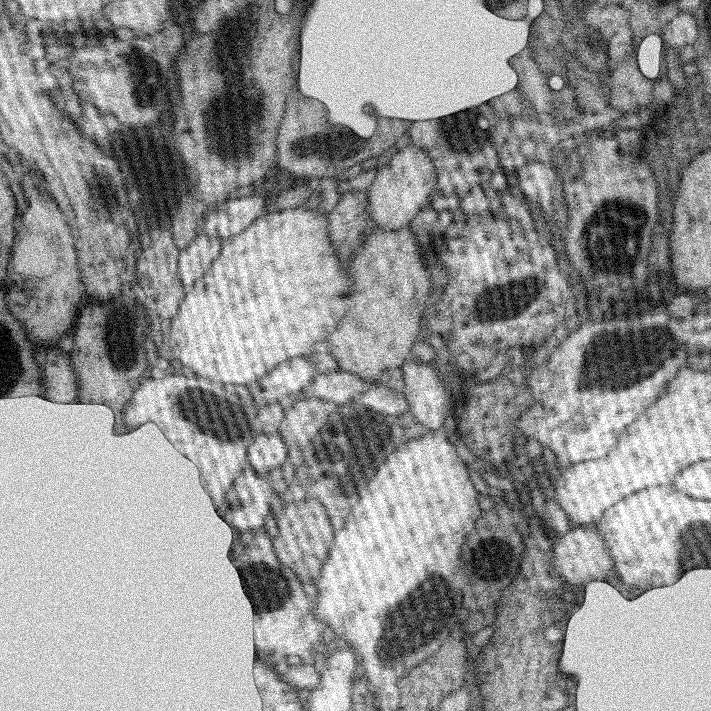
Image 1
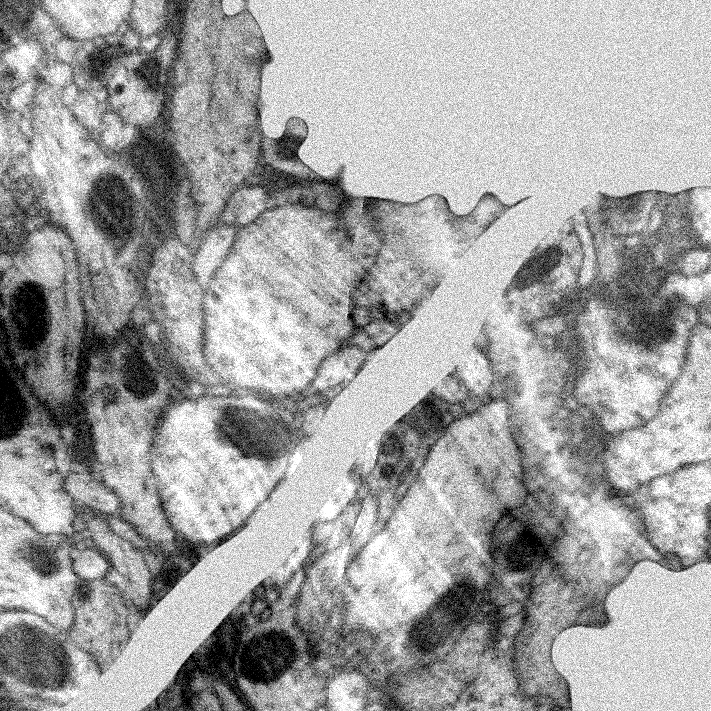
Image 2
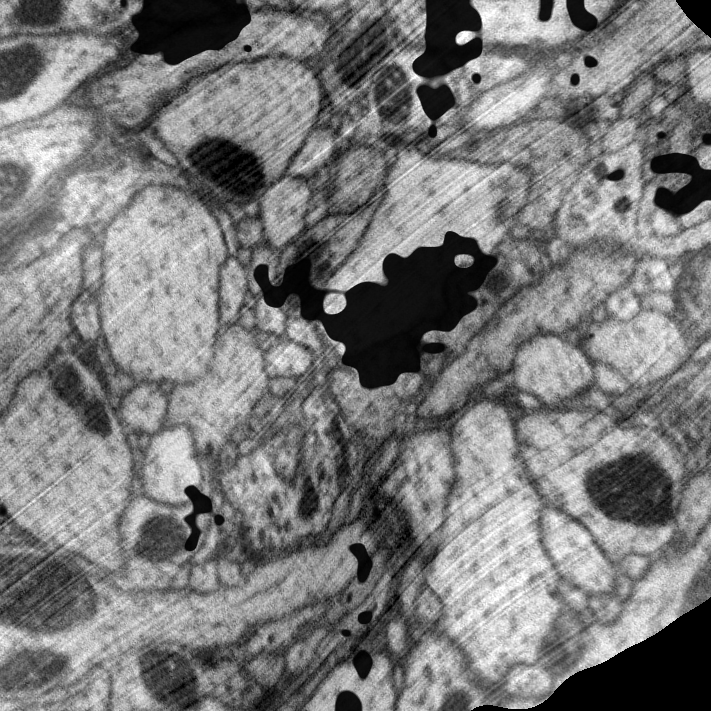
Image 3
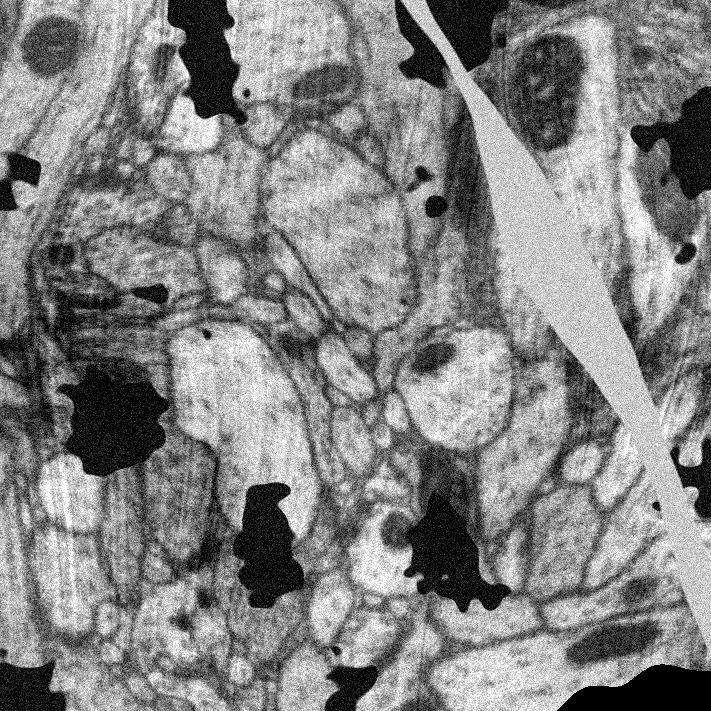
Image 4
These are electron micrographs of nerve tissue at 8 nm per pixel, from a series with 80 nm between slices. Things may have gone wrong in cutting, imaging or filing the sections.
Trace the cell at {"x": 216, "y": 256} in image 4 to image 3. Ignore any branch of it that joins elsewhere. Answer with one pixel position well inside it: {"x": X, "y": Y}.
{"x": 290, "y": 359}

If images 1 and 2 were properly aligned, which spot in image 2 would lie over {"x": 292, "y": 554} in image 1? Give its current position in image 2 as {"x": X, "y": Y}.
{"x": 304, "y": 622}

